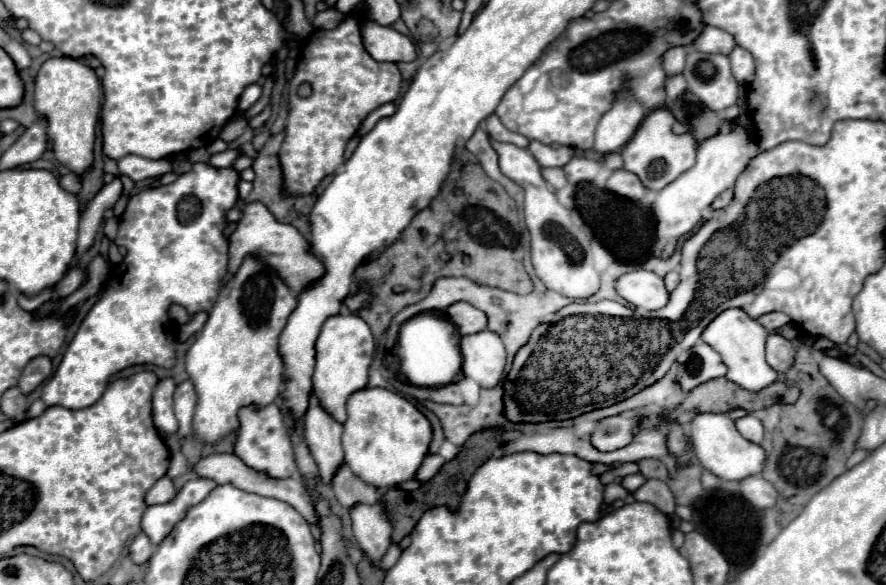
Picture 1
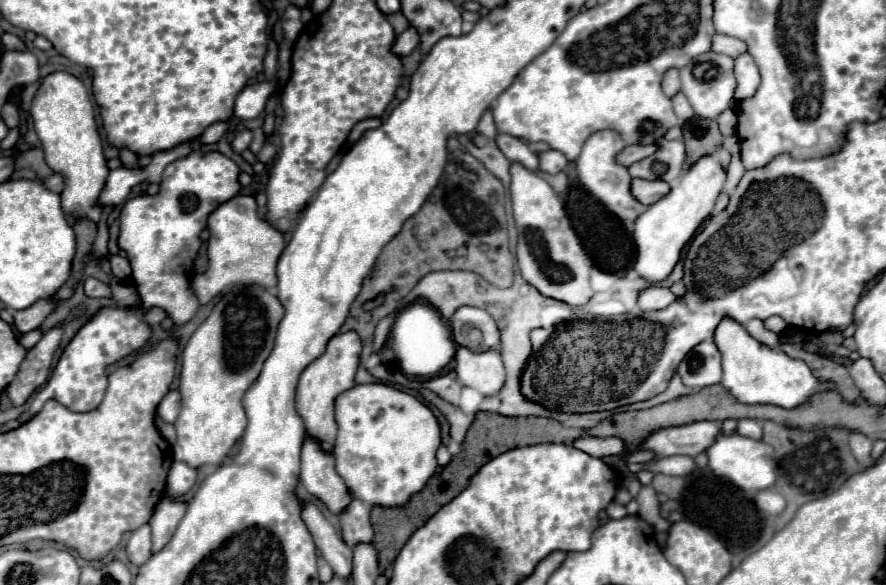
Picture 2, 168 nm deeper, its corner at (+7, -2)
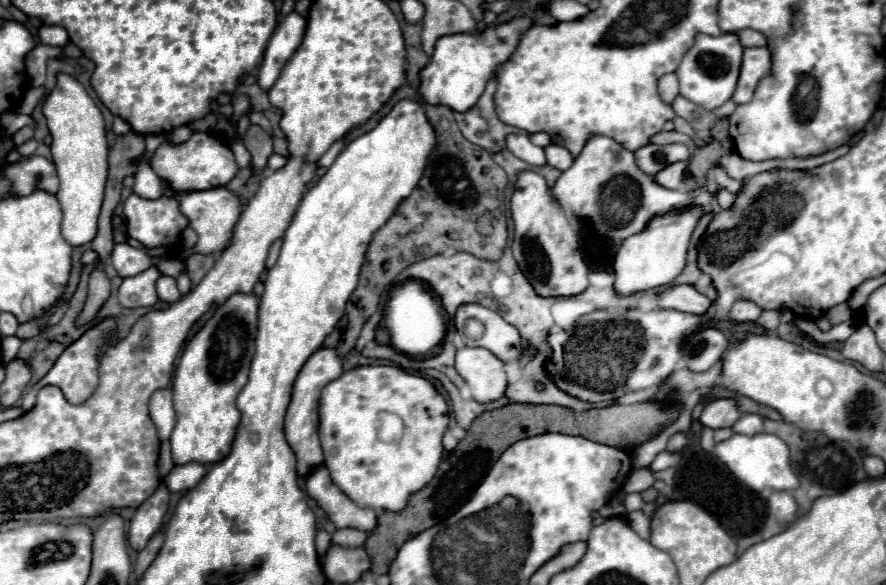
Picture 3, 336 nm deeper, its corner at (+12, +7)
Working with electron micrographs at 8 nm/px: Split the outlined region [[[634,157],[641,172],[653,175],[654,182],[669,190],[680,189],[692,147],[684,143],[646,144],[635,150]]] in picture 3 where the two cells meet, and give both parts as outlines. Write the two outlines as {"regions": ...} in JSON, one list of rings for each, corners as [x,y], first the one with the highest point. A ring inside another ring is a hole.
{"regions":[[[[672,143],[668,145],[646,144],[635,150],[634,157],[641,172],[654,175],[670,164],[689,160],[692,147],[684,143]]],[[[687,161],[670,164],[653,175],[654,182],[669,190],[680,189],[686,169]]]]}

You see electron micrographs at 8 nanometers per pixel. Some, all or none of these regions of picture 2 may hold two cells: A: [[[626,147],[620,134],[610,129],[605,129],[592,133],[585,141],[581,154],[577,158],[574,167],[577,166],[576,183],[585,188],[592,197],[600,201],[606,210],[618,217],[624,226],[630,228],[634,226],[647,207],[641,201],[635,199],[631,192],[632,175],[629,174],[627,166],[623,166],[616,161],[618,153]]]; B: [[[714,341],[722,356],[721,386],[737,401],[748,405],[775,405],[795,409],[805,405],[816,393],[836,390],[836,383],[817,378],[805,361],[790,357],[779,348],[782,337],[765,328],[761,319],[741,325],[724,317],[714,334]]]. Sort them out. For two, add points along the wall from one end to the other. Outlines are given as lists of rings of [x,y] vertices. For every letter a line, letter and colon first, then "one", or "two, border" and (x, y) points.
A: one
B: two, border (743, 325), (752, 336), (763, 344), (778, 347)

